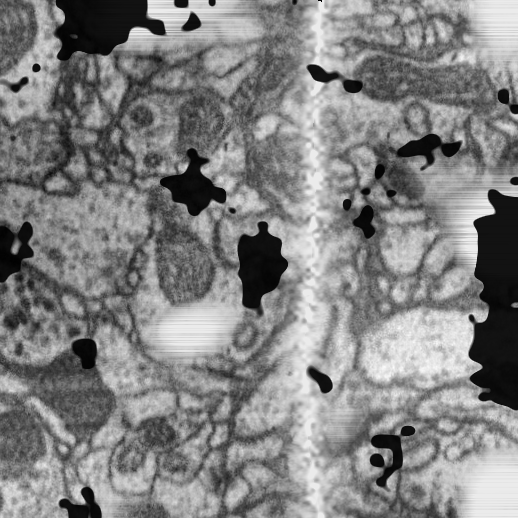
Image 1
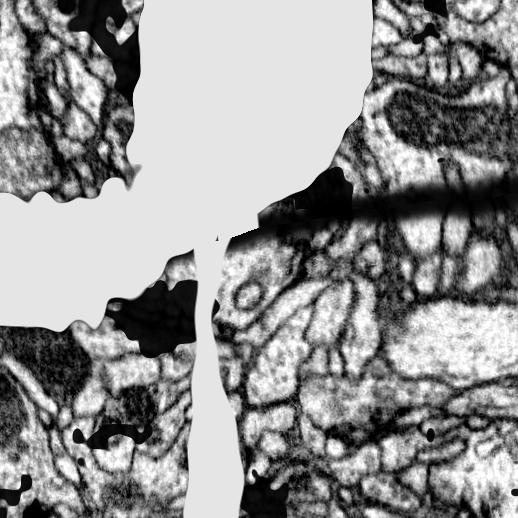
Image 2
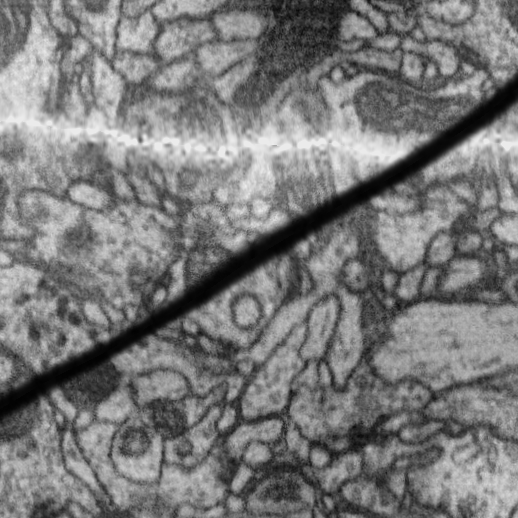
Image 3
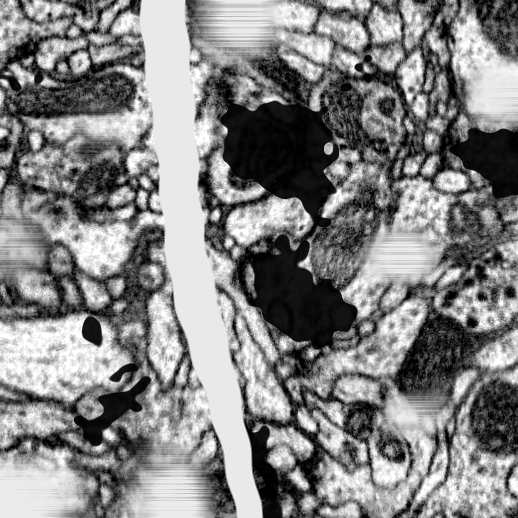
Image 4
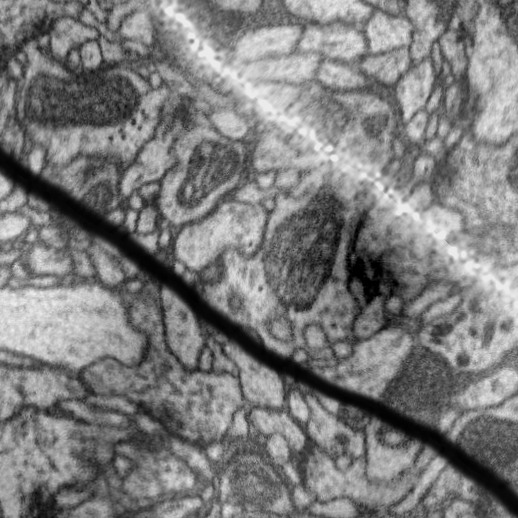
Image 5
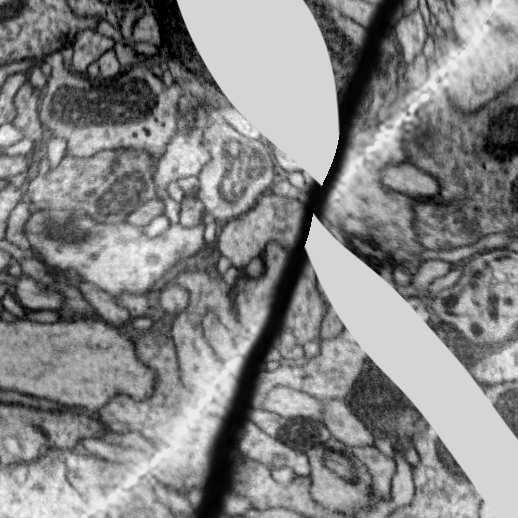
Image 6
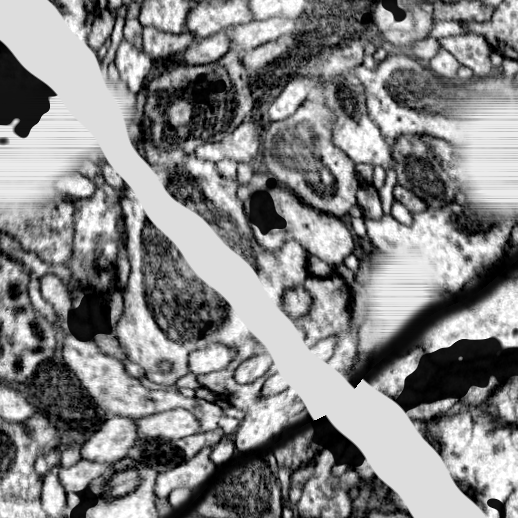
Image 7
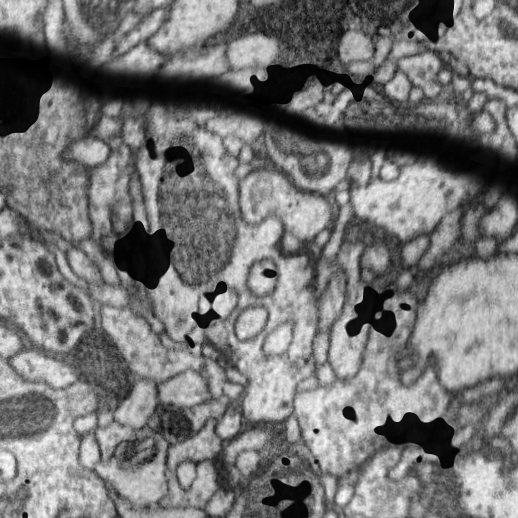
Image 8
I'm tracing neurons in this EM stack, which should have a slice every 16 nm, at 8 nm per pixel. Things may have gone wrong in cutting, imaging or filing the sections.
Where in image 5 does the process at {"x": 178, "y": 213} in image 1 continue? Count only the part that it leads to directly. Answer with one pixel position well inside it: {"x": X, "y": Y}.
{"x": 299, "y": 270}

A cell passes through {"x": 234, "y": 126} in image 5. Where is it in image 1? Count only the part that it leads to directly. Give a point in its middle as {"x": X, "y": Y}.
{"x": 266, "y": 126}

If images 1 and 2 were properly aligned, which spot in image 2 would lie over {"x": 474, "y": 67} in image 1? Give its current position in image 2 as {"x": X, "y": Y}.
{"x": 502, "y": 106}

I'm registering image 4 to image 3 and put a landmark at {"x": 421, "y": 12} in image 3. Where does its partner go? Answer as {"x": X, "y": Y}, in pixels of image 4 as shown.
{"x": 69, "y": 11}

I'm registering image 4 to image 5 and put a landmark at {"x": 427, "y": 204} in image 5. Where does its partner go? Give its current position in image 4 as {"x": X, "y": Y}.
{"x": 439, "y": 167}

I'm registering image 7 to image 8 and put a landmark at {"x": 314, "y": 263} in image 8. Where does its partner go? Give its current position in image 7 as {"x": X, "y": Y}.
{"x": 349, "y": 287}

